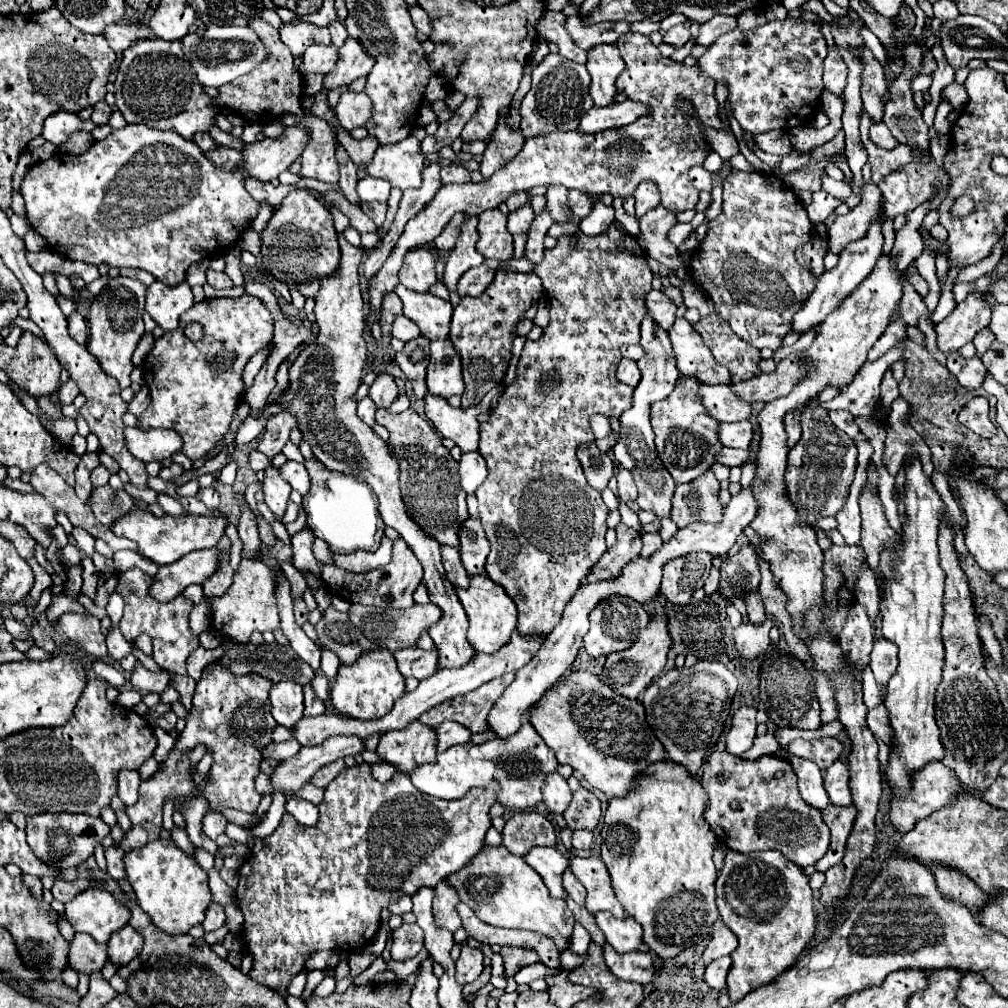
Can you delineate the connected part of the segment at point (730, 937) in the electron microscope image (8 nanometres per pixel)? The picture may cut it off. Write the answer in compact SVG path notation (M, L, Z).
M723 926L711 936L711 940L703 952L703 958L705 958L705 962L711 962L715 958L731 954L735 948L737 948L737 936L727 926Z

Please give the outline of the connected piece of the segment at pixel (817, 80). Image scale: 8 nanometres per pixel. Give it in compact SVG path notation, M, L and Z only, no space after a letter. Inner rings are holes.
M799 16L781 22L767 22L751 32L735 28L717 38L695 66L715 82L723 82L729 88L727 100L733 118L745 132L755 136L769 130L789 130L813 114L813 108L819 106L819 98L825 92L821 82L825 56L827 42L821 26ZM785 108L795 110L785 116Z

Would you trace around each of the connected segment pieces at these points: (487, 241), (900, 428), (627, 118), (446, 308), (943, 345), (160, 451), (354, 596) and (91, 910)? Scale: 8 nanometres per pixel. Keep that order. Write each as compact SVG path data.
M497 208L485 210L479 216L477 230L479 230L477 252L483 258L495 258L503 262L513 256L513 238L507 230L507 216L503 216Z
M899 397L892 403L891 408L892 411L885 426L887 437L885 454L883 454L883 462L887 470L895 476L903 466L901 460L909 454L917 454L920 462L923 462L922 468L925 475L931 477L935 468L931 462L931 450L907 422L909 404Z
M625 100L625 102L617 102L605 108L597 108L593 106L589 110L589 114L585 114L581 118L579 130L581 132L603 132L603 130L611 130L611 128L621 128L627 124L633 124L637 118L649 114L649 106L641 104L641 102L633 102L633 100Z
M397 284L393 292L403 302L403 314L421 328L425 338L445 340L449 336L449 322L453 314L451 302L445 302L429 292L413 292L401 284Z
M987 276L975 280L977 294L969 296L965 302L957 304L957 308L935 326L937 332L937 348L947 356L957 352L961 346L971 342L975 334L987 328L991 318L991 304L985 300L987 292Z
M137 428L125 430L125 446L127 450L141 462L161 462L165 458L171 458L173 452L179 452L183 442L181 438L163 428L141 432Z
M397 538L393 542L393 558L387 566L381 566L381 568L371 570L371 572L353 574L353 572L345 572L333 564L327 564L327 566L321 566L321 578L327 584L331 594L341 596L347 602L401 610L401 608L411 608L415 604L413 592L423 578L423 570L421 570L421 562L417 562L413 552L409 552L409 546L405 546L405 540Z
M89 888L65 904L65 916L75 932L91 934L99 944L107 944L111 934L127 926L129 910L107 890Z

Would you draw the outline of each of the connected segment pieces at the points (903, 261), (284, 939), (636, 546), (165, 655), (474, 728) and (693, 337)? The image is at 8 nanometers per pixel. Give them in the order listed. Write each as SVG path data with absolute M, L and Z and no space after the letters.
M927 201L921 208L915 208L913 212L907 214L907 222L901 230L897 230L895 236L895 244L891 250L891 258L893 258L893 268L903 274L907 270L907 266L921 256L923 252L923 238L919 234L919 226L929 210L931 202Z
M357 764L353 768L343 768L339 772L339 776L325 788L325 798L319 804L319 822L315 826L301 826L291 814L285 814L279 828L263 838L263 848L255 854L251 854L239 868L239 886L235 890L235 898L237 904L245 916L243 922L243 938L245 944L249 948L249 952L253 954L253 970L249 972L249 976L259 982L265 984L273 990L277 990L281 996L287 996L285 988L291 982L291 978L295 974L299 974L307 962L307 958L317 952L317 950L355 950L355 948L365 948L373 936L379 930L379 922L381 922L381 910L389 904L393 904L395 900L399 900L401 896L413 896L419 888L427 886L433 888L441 878L461 870L473 856L477 856L483 848L483 840L487 830L491 828L491 806L497 802L497 786L487 786L485 790L469 790L469 794L465 794L465 798L461 798L461 802L445 802L439 798L429 798L427 794L421 794L409 780L409 774L393 774L393 778L385 784L381 784L379 780L373 778L371 774L371 766L369 764Z
M619 524L615 532L617 532L617 544L609 548L595 564L593 574L589 574L589 582L615 578L617 574L621 574L627 562L631 562L635 556L641 554L641 534L637 530L627 528L625 524Z
M131 568L125 574L119 574L117 592L125 600L125 612L119 622L119 628L129 642L133 642L143 632L149 634L153 638L153 660L159 664L159 668L165 668L169 672L183 676L183 674L187 674L187 668L185 668L187 656L199 646L199 640L197 640L197 636L191 634L189 620L187 620L193 604L183 596L177 596L165 604L153 600L149 596L151 582L153 582L153 578L147 576L145 572L141 572L139 568Z
M505 674L497 680L487 682L485 686L479 686L477 690L465 696L445 700L433 706L431 710L427 710L425 714L421 714L419 720L429 726L439 726L445 720L453 720L453 722L467 726L473 734L485 732L489 710L493 708L495 700L503 694L503 690L513 682L513 678L515 678L513 674Z
M677 318L669 330L673 344L677 368L683 376L695 376L703 384L729 384L731 374L727 368L721 368L711 350L703 344L697 330L685 320Z

